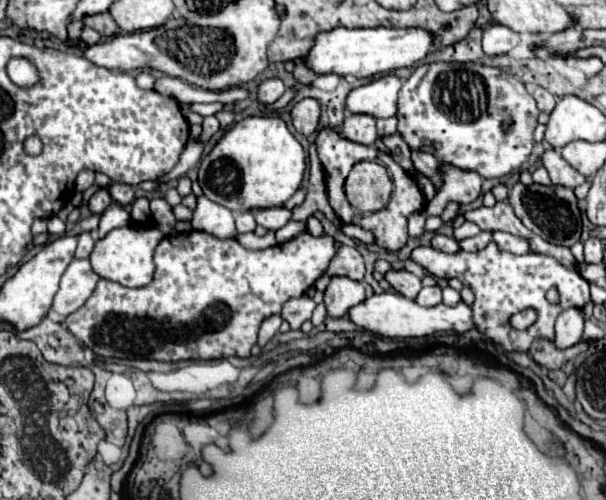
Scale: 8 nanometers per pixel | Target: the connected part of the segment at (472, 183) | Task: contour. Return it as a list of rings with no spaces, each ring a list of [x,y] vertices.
[[[441,164],[441,186],[431,202],[427,202],[427,216],[441,216],[449,202],[469,204],[481,194],[481,176],[471,170],[461,170],[451,164]]]

